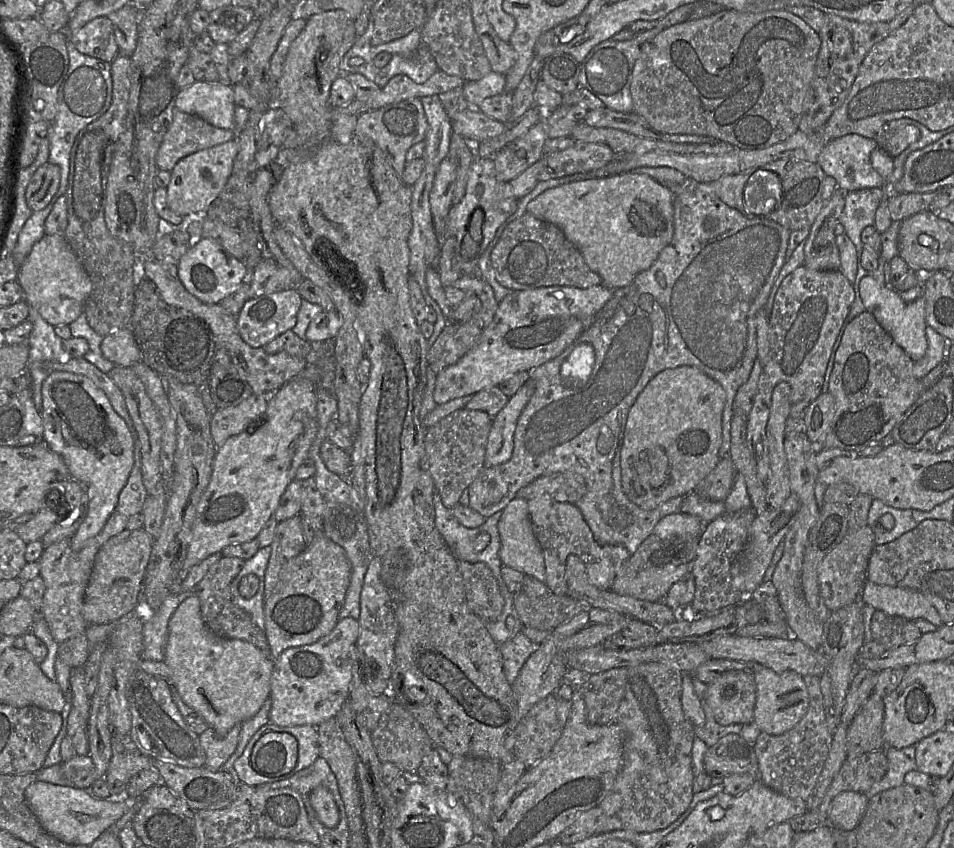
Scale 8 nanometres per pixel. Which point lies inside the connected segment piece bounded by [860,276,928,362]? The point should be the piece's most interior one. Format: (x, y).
(905, 322)

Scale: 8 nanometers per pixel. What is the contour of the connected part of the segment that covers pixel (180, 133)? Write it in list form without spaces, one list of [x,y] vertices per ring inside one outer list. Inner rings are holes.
[[[175,108],[172,123],[156,155],[158,170],[171,172],[184,157],[236,138],[238,131],[213,126],[203,118]]]

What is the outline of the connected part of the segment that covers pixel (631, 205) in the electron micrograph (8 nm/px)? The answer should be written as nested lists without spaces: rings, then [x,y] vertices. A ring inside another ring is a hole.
[[[624,173],[548,189],[529,202],[527,212],[559,227],[580,251],[590,269],[601,277],[601,285],[614,290],[629,285],[639,273],[649,269],[671,242],[674,234],[673,201],[672,191],[652,177]]]

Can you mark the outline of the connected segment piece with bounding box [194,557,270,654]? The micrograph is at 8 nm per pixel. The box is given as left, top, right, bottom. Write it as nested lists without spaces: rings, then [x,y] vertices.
[[[222,557],[209,568],[204,578],[194,588],[195,595],[200,600],[203,621],[214,634],[227,639],[250,642],[262,652],[270,654],[264,630],[255,624],[250,614],[235,605],[232,600],[230,585],[243,568],[244,563],[245,560],[238,557]]]

